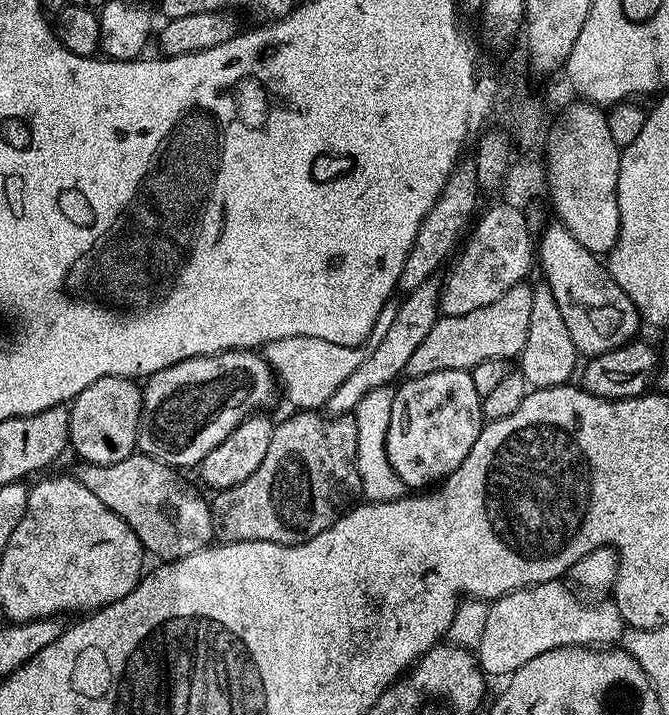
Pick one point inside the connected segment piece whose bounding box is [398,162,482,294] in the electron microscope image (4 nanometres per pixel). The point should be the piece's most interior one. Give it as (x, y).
(442, 230)

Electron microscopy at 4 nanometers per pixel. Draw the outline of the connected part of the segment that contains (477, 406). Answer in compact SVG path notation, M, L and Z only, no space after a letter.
M438 370L434 374L413 376L405 379L396 388L394 406L390 406L390 430L386 430L386 454L390 458L390 466L394 466L394 474L398 474L398 478L404 483L405 489L408 490L424 490L429 486L439 485L441 480L445 480L450 474L454 474L454 470L458 470L458 466L462 466L462 461L466 458L466 454L470 454L470 449L474 446L474 442L478 442L478 434L485 423L482 397L478 394L478 390L474 390L474 378L471 371Z

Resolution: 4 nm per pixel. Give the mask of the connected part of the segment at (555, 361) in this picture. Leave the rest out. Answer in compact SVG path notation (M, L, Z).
M537 283L532 293L534 306L530 313L530 334L526 334L526 346L518 357L518 371L533 389L553 388L569 383L578 372L578 353L574 346L574 338L570 338L570 330L566 330L566 322L558 310L558 302L554 302L554 294L547 283Z

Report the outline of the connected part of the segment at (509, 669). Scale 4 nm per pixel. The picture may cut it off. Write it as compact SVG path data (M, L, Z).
M559 579L535 584L529 588L520 588L517 592L499 596L488 604L486 627L478 649L480 668L485 674L489 677L507 678L522 666L526 666L530 658L538 658L538 654L546 654L546 650L581 646L612 646L621 639L626 625L620 613L620 605L615 599L608 598L601 604L583 604L564 583L563 579Z

